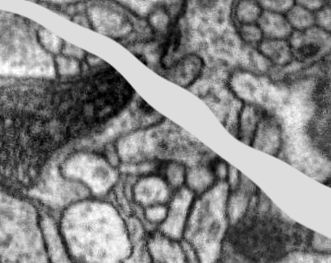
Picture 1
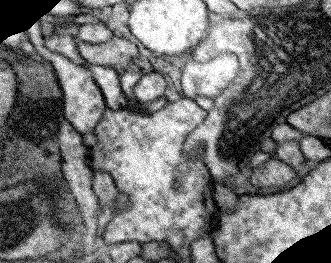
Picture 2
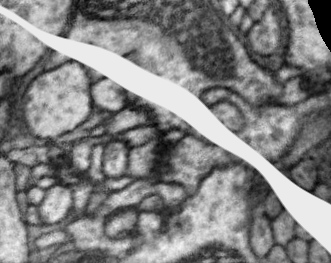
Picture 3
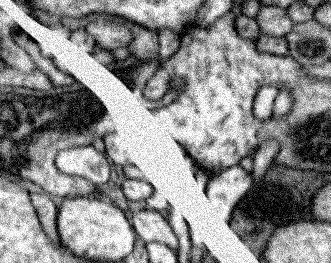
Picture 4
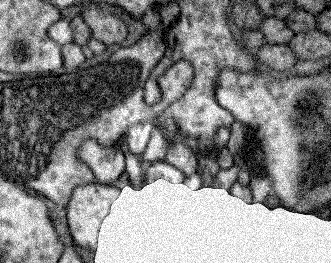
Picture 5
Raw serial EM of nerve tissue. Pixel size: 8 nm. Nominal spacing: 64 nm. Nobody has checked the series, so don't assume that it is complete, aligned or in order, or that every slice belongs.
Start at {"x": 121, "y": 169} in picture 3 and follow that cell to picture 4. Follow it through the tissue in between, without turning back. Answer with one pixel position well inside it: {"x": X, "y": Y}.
{"x": 134, "y": 189}

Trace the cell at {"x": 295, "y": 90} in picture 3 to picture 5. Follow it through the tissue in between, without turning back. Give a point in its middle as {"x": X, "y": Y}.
{"x": 169, "y": 14}

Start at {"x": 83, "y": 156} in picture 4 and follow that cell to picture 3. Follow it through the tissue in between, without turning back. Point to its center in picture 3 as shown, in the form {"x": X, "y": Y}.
{"x": 108, "y": 95}

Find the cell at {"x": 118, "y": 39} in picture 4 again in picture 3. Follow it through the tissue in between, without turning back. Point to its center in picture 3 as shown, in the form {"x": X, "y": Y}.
{"x": 266, "y": 36}

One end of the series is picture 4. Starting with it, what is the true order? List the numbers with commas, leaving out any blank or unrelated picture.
4, 2, 1, 5, 3

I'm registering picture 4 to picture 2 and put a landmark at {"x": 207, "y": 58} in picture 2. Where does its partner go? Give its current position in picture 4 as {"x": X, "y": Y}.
{"x": 79, "y": 179}

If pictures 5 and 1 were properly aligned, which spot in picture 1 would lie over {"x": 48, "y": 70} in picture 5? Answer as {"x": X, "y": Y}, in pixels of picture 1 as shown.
{"x": 45, "y": 75}

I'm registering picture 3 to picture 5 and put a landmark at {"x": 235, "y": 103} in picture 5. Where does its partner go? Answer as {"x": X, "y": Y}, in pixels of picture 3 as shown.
{"x": 207, "y": 198}

